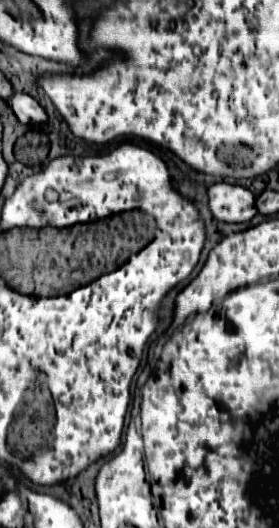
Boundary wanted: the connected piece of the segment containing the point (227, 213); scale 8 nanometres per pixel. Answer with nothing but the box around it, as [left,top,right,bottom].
[208,184,256,222]

